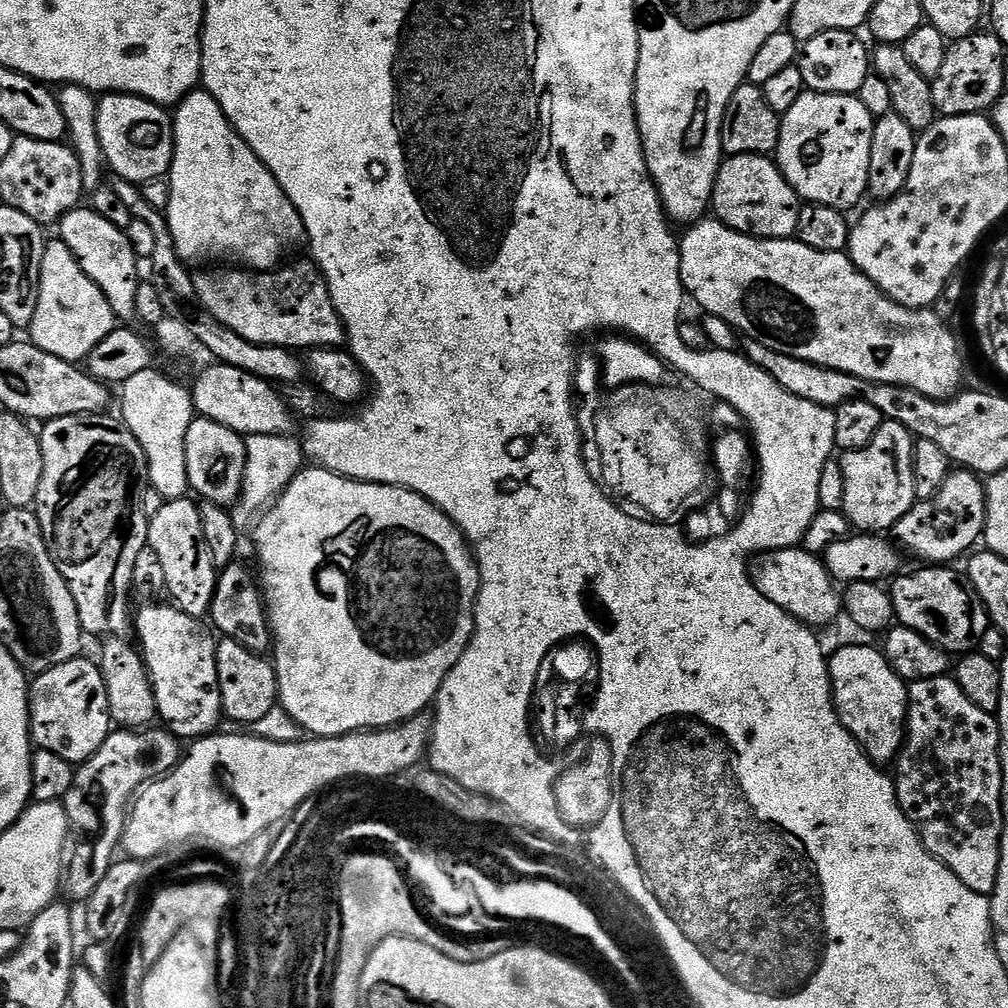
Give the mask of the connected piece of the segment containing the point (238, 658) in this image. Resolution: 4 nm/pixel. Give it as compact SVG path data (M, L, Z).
M224 638L217 643L218 686L220 687L220 706L225 717L236 724L250 726L269 713L278 704L276 669L271 659L261 653L252 652L238 642Z

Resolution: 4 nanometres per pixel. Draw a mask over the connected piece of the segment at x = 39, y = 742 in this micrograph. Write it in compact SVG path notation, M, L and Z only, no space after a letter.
M84 659L62 662L39 673L28 690L28 730L33 745L58 754L58 758L66 758L73 766L85 764L114 728L100 665L95 659Z

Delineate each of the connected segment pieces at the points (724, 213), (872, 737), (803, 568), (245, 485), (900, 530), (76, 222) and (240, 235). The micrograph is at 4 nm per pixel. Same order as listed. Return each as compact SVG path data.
M730 156L716 171L710 208L715 219L721 220L725 226L736 232L758 236L762 240L786 240L795 237L801 207L800 195L790 186L790 182L786 182L775 159L768 156Z
M848 644L831 653L828 675L832 677L832 702L840 725L860 743L876 765L891 765L904 746L908 684L892 669L883 651L868 644Z
M803 546L760 553L751 561L750 575L752 585L767 600L786 610L786 614L790 614L801 624L828 624L836 615L841 615L842 592L841 589L836 589L839 588L837 581L832 579L823 559Z
M258 434L247 437L244 441L246 446L246 470L242 478L240 497L231 505L232 521L240 533L244 534L259 521L266 509L290 486L290 482L305 467L306 457L299 439L289 434Z
M957 467L949 471L938 494L925 500L917 499L913 508L898 518L890 530L890 536L907 555L909 552L910 555L917 556L925 565L948 566L956 562L952 560L958 559L960 555L963 557L971 553L977 547L976 543L981 543L987 513L988 493L985 481L967 468Z
M81 206L67 212L58 222L59 228L59 239L72 251L78 266L82 266L90 282L94 282L98 290L106 294L110 310L114 310L117 321L131 321L136 315L134 297L138 295L142 273L136 265L136 248L128 237L129 233L114 226L114 222L106 222L106 218L102 218L102 214L98 214L90 206Z
M203 88L189 92L175 109L173 155L168 181L171 186L166 209L168 225L176 252L186 262L234 262L236 264L233 265L253 271L269 271L279 265L279 259L288 248L305 237L301 215L290 198L286 197L278 180L234 130L218 102Z

